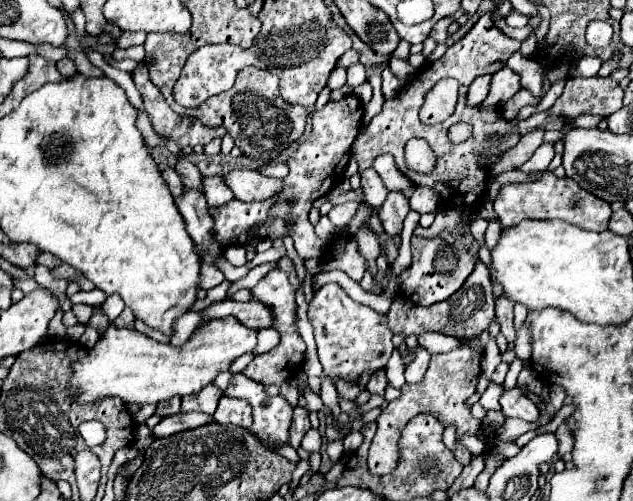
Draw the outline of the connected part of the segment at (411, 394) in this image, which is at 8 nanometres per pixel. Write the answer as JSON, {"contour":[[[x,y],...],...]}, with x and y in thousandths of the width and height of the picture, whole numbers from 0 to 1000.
{"contour":[[[728,691],[716,703],[706,707],[687,707],[681,711],[678,723],[678,739],[671,747],[671,758],[665,766],[637,766],[633,774],[633,790],[621,802],[611,806],[611,814],[602,822],[602,830],[596,834],[596,862],[592,874],[586,882],[583,894],[583,914],[580,914],[580,930],[583,942],[592,950],[605,950],[624,938],[624,918],[630,914],[627,902],[627,878],[633,870],[633,858],[640,854],[640,846],[665,826],[665,822],[678,822],[684,830],[690,830],[703,850],[706,846],[719,846],[722,850],[722,870],[741,862],[741,866],[754,866],[754,858],[760,854],[760,842],[750,838],[741,822],[741,814],[735,810],[735,798],[750,786],[750,770],[757,758],[757,719],[760,719],[760,695],[741,695],[741,691]]]}

